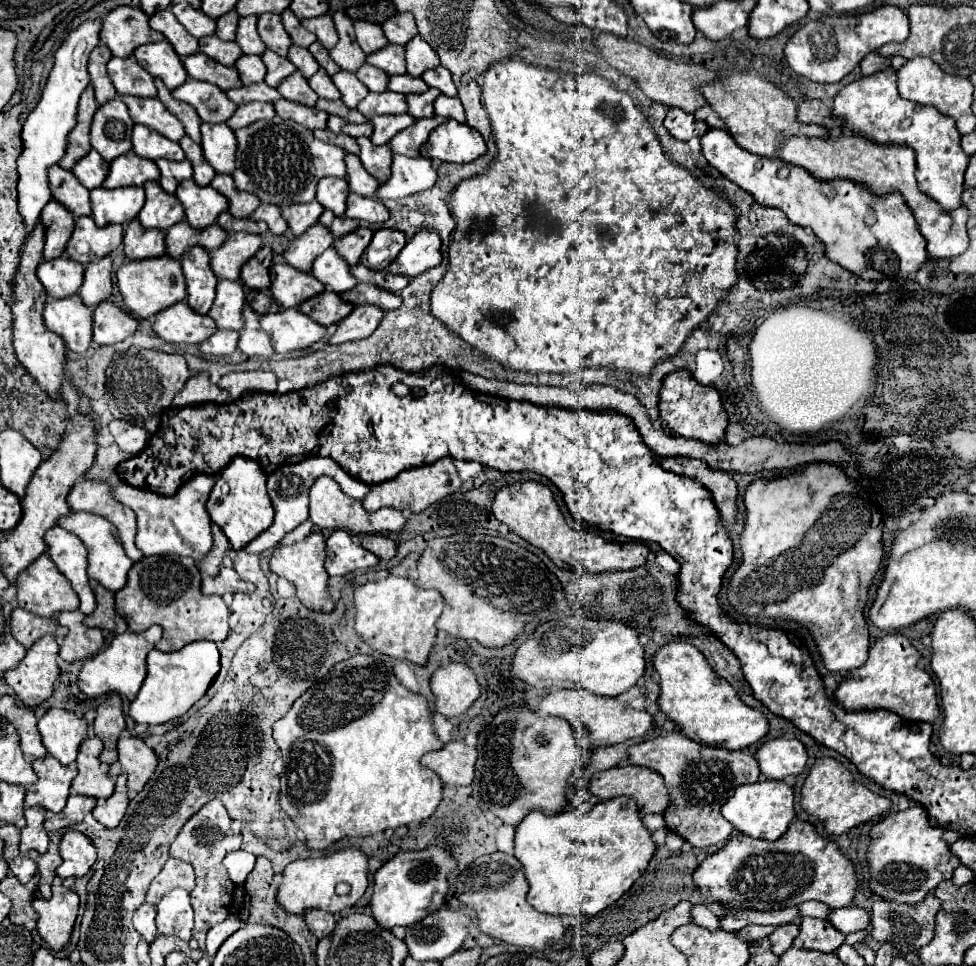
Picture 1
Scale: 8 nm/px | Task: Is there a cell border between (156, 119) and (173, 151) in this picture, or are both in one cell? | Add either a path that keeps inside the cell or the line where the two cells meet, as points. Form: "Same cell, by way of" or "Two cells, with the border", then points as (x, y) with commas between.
Two cells, with the border (135, 125), (144, 125), (165, 136), (168, 140), (179, 143)

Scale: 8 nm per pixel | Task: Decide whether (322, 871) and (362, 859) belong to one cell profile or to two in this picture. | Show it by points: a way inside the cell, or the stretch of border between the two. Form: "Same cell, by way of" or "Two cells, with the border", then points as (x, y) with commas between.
Same cell, by way of (342, 867)

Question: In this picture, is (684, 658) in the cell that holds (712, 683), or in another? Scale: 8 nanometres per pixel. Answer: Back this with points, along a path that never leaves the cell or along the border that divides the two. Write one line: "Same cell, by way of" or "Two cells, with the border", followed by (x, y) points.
Same cell, by way of (696, 676)

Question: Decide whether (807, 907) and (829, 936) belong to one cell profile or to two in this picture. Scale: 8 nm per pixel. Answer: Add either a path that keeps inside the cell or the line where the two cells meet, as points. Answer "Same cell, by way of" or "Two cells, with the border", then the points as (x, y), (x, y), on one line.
Two cells, with the border (802, 916), (819, 918), (822, 920), (828, 919)

